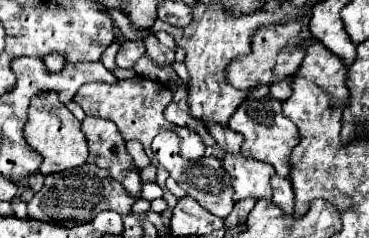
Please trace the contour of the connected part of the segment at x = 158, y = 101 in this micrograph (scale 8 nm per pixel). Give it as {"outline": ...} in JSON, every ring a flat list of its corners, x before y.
{"outline":[[134,77,134,79,126,79,126,81,118,81,118,83,88,83,86,89,84,89,84,85,78,89,78,93,74,95,74,101,84,109,86,115,102,117,102,119,108,119,108,121,116,123,116,125,118,125,118,131,122,133,124,139,138,139,138,141,144,145,148,157,152,159,152,165,158,167,158,181,156,181,156,183,158,183,162,189,166,189,168,171,162,169,162,167,156,163,156,159,154,159,154,155,152,155,152,149,150,149,150,143,152,143,152,139,158,135,158,131,160,131,160,129,172,129,172,131,176,131,178,135,182,135,184,141,192,141,192,143,194,143,194,141,202,141,194,131,184,129,184,127,178,127,178,125,172,125,172,123,168,123,168,121,164,119,162,111,164,111,164,109,168,107,168,103,172,101,172,93,170,93,170,89,166,89,164,85,154,83,154,81,146,79,146,77]]}

